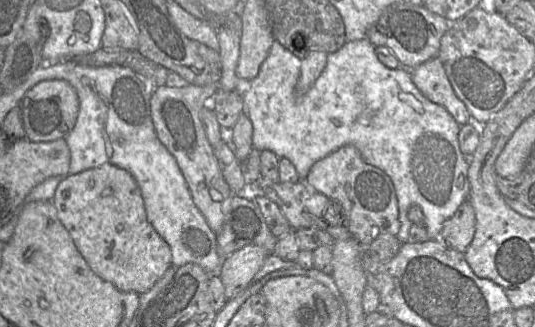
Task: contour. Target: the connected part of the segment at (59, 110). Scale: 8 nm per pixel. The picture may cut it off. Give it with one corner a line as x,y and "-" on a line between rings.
45,80
23,97
19,104
26,139
31,142
51,142
65,139
73,130
78,113
79,99
74,87
65,80

